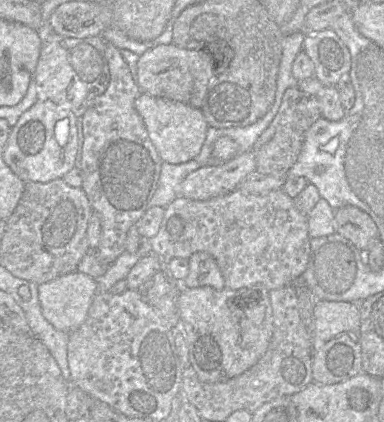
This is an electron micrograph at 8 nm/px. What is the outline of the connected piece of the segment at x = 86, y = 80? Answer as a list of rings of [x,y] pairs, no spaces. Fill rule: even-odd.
[[[101,35],[86,38],[48,36],[42,42],[40,56],[33,75],[38,100],[49,100],[65,107],[81,119],[91,102],[102,95],[110,83],[106,41]]]

